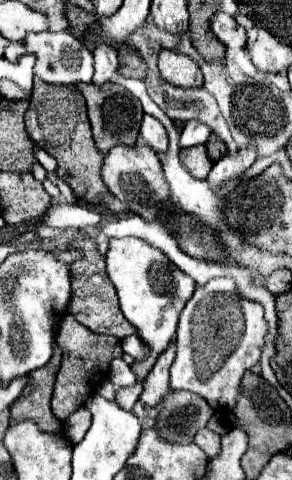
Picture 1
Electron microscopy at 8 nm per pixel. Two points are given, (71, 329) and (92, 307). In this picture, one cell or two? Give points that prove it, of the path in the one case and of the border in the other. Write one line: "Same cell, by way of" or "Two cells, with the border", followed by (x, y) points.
Two cells, with the border (67, 312), (74, 315), (76, 321), (84, 325), (84, 327), (88, 327), (90, 331), (97, 334), (111, 335), (121, 340)

